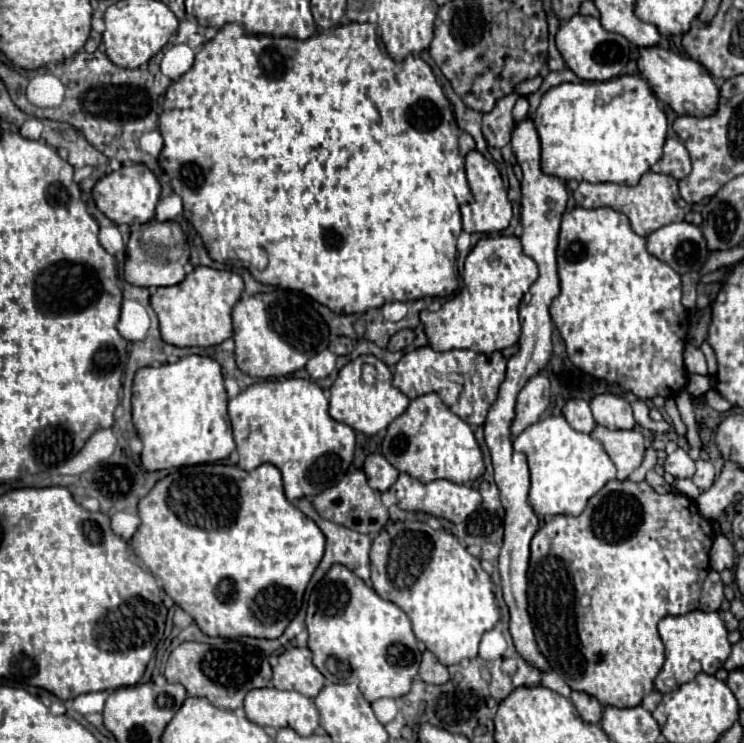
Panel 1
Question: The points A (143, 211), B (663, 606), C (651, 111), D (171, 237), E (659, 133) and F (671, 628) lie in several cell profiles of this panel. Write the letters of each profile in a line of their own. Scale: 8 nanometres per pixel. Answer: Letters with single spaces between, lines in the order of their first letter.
A
B
C E
D
F

